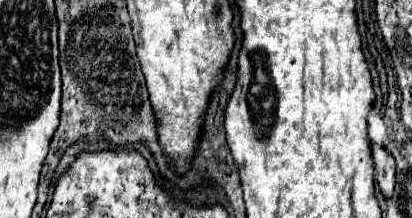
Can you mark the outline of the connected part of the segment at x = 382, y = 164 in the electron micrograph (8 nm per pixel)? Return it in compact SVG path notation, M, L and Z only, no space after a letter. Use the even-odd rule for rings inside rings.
M370 143L372 149L372 161L374 161L374 169L376 169L376 183L380 187L380 191L390 197L394 191L394 175L396 175L396 165L394 165L394 157L388 149L384 149L378 143Z

